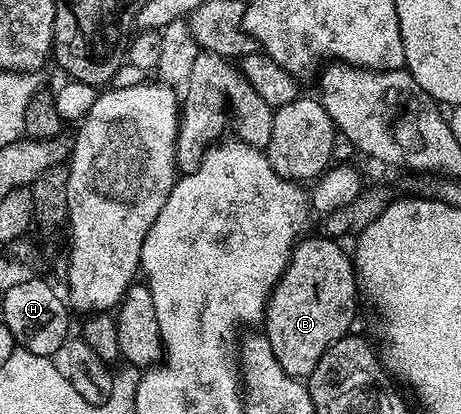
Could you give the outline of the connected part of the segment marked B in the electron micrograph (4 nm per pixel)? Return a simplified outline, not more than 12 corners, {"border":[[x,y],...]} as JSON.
{"border":[[301,238],[263,334],[307,380],[353,330],[358,276],[335,238]]}

